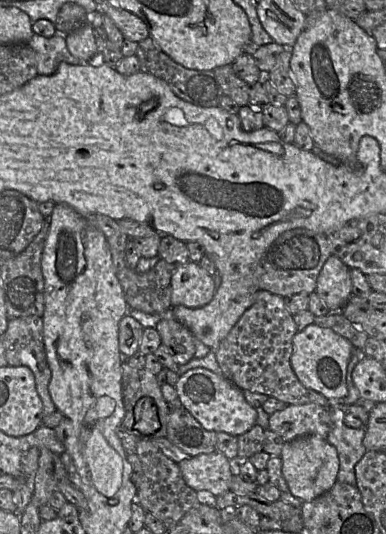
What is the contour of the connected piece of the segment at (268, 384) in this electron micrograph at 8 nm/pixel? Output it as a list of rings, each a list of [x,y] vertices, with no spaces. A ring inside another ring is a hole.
[[[263,290],[256,294],[253,304],[213,351],[224,377],[241,390],[265,394],[287,405],[315,403],[329,407],[329,399],[306,388],[292,369],[293,337],[298,331],[285,299]]]

